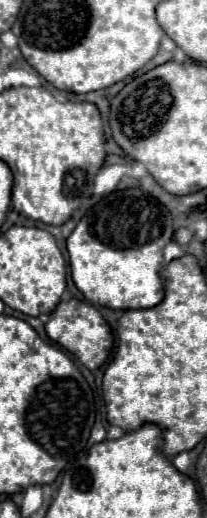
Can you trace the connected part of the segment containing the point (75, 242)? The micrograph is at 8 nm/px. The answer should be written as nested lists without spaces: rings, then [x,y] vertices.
[[[139,188],[117,190],[99,200],[67,238],[68,264],[73,282],[93,306],[105,306],[113,310],[153,308],[163,300],[163,282],[159,272],[163,268],[163,248],[167,242],[171,242],[171,238],[171,214],[159,204],[157,198]]]

